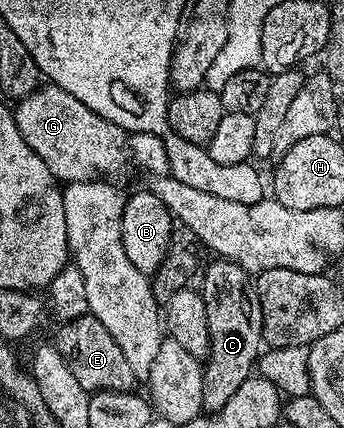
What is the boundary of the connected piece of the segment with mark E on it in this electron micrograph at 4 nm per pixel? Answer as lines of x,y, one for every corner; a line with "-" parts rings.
85,315
73,321
63,322
56,333
54,344
56,349
66,359
70,371
74,371
74,379
82,383
82,387
89,394
98,393
101,389
131,393
137,388
138,375
130,367
126,355
122,355
122,347
114,343
114,335
98,323
98,319

